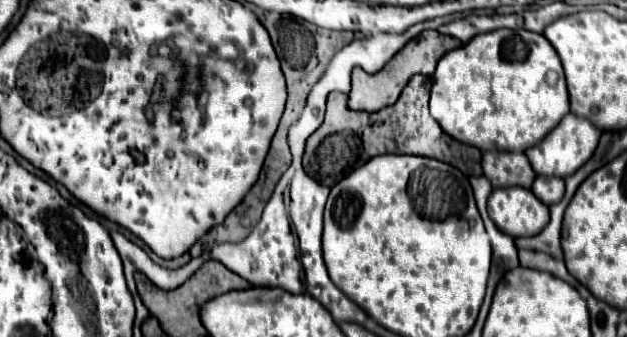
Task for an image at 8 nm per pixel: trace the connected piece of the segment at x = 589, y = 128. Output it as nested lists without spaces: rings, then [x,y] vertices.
[[[568,113],[556,129],[552,129],[538,145],[526,151],[526,157],[536,175],[558,175],[564,179],[572,175],[574,171],[578,171],[578,167],[582,167],[592,157],[598,145],[598,139],[600,139],[600,131],[592,123]]]

